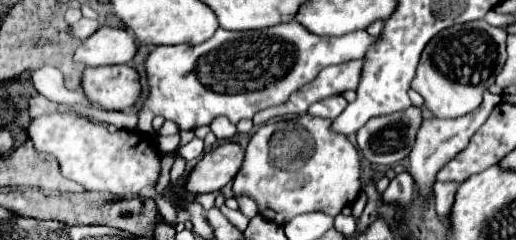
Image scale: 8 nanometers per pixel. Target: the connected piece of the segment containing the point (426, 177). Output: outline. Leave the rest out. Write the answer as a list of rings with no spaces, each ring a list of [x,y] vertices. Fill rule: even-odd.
[[[486,94],[484,96],[484,102],[480,104],[478,110],[474,110],[472,114],[466,114],[464,118],[456,118],[456,120],[438,120],[438,118],[428,118],[428,120],[422,120],[420,128],[418,128],[418,134],[416,134],[416,144],[410,152],[410,174],[414,178],[414,182],[418,184],[420,188],[420,194],[422,198],[430,198],[434,196],[434,184],[436,184],[436,174],[458,154],[462,152],[470,138],[476,134],[476,130],[488,120],[488,116],[492,114],[492,110],[500,104],[500,96],[496,94]]]

